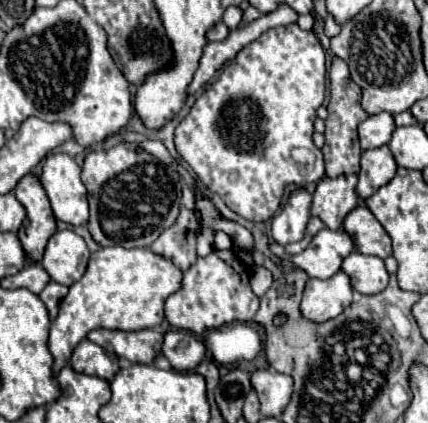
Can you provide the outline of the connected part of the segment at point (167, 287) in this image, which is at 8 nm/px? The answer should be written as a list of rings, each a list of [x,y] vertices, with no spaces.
[[[113,246],[93,252],[87,272],[69,288],[69,294],[61,300],[57,318],[51,322],[47,346],[55,360],[53,376],[69,364],[73,348],[95,328],[145,330],[159,326],[165,318],[163,304],[169,294],[179,290],[181,278],[183,274],[177,266],[173,266],[173,262],[159,258],[159,254],[151,254],[147,248],[125,250],[121,246]]]

